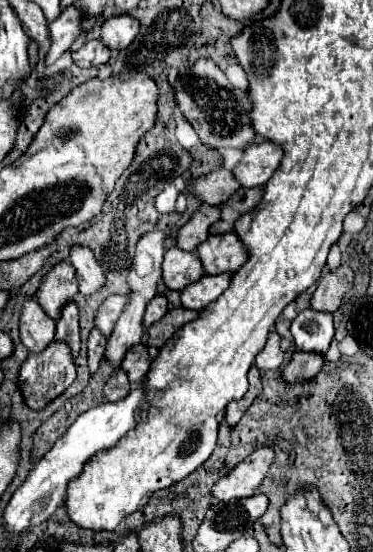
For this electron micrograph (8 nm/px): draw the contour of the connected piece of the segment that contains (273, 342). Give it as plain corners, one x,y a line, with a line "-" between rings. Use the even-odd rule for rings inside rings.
272,331
270,337
268,337
268,343
266,343
264,349
258,353
254,365
264,373
264,371
268,371
268,369
280,367
282,363
284,363
284,351
282,351
282,347
280,347
280,335
278,335
276,331

